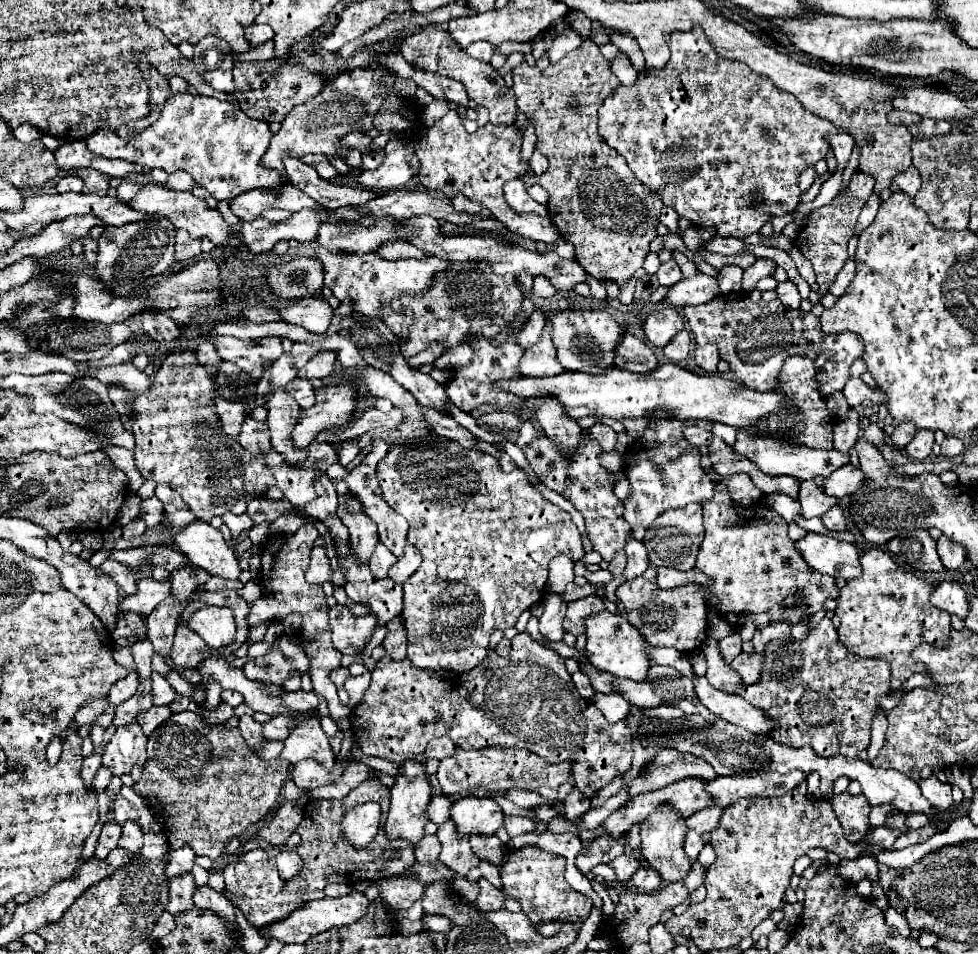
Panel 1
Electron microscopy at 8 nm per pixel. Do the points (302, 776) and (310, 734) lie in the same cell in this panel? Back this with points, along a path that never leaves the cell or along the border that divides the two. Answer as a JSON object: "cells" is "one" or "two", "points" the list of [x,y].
{"cells":"two","points":[[293,766],[297,762],[310,759],[310,761],[318,762],[318,765],[321,765],[326,770],[326,773],[332,773],[334,763],[336,761]]}

